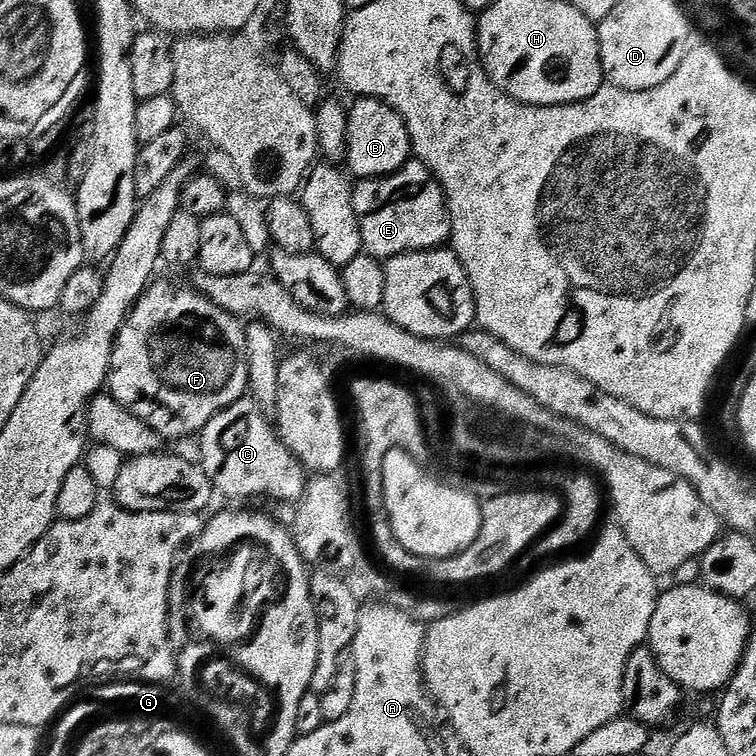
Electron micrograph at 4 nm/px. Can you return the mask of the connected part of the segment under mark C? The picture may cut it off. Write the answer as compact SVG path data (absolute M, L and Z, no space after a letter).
M245 398L223 408L203 432L199 433L199 440L199 467L219 495L221 492L232 500L269 496L272 500L298 502L302 498L306 483L304 465L294 459L263 412L251 399Z

